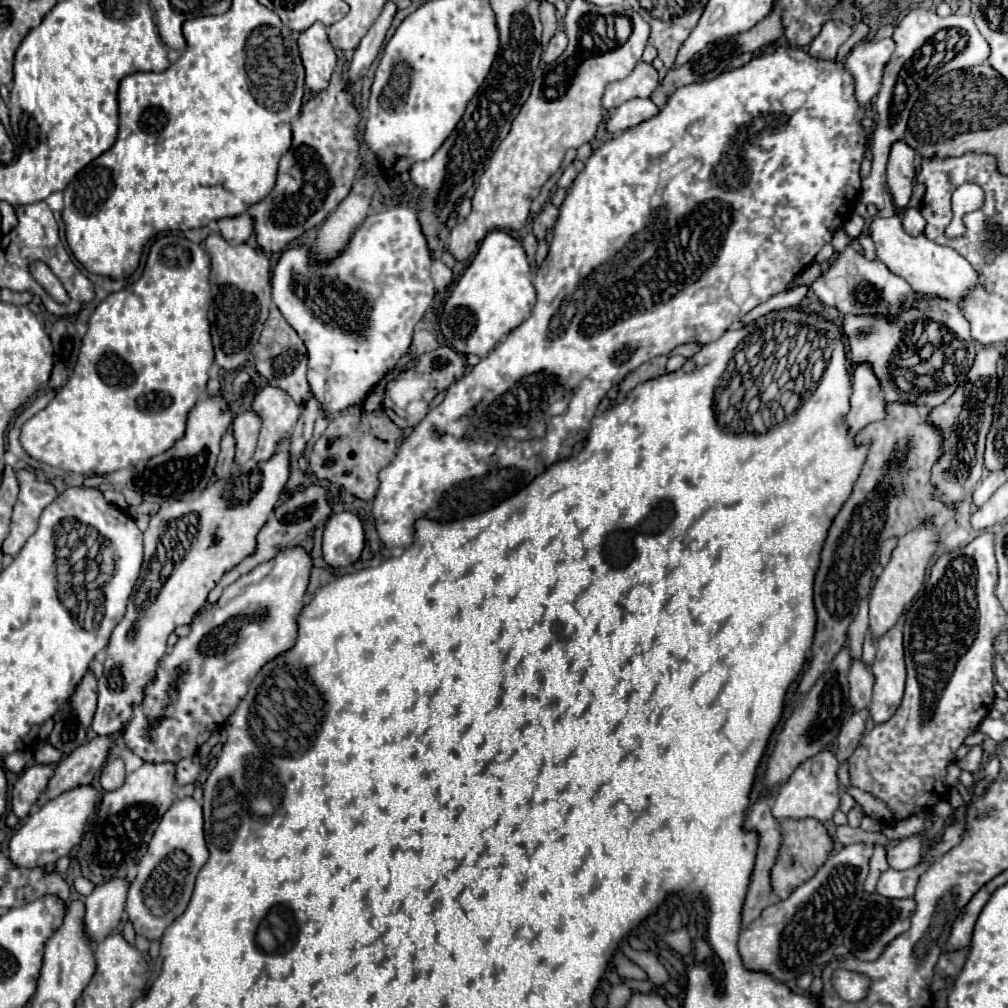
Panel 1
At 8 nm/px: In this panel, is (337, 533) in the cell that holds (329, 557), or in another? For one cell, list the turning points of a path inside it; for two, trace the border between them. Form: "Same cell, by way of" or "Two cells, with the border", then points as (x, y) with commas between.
Same cell, by way of (329, 550)

